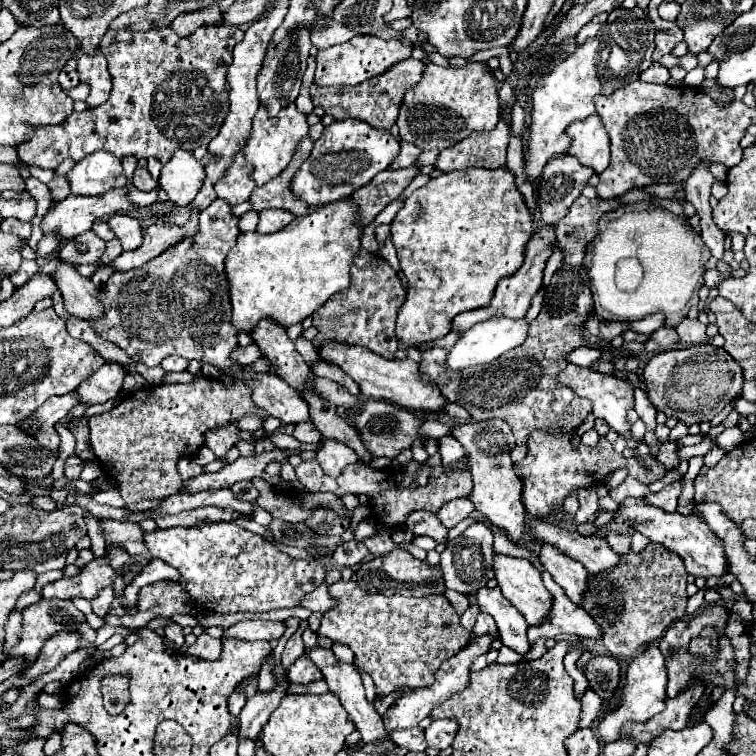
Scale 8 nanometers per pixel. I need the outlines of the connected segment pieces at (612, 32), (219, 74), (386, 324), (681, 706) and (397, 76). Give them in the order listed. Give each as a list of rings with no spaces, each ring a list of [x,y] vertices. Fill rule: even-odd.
[[[635,6],[625,16],[605,22],[601,32],[579,46],[567,60],[557,64],[551,74],[543,76],[533,90],[533,114],[527,134],[525,168],[527,178],[533,182],[549,158],[565,154],[571,148],[571,138],[565,134],[567,126],[575,120],[583,120],[593,114],[593,98],[597,94],[611,94],[613,90],[627,86],[639,78],[639,74],[651,66],[651,54],[655,50],[655,28],[647,10]]]
[[[203,26],[203,28],[195,30],[195,32],[193,32],[191,36],[187,36],[187,38],[177,36],[171,28],[155,28],[155,30],[149,30],[149,32],[111,30],[111,34],[107,32],[103,38],[107,38],[107,40],[111,38],[111,40],[113,40],[113,34],[115,34],[115,38],[119,36],[119,42],[127,42],[127,50],[131,50],[131,54],[135,54],[137,60],[131,62],[131,56],[129,56],[129,60],[123,60],[123,46],[121,46],[121,54],[119,54],[119,42],[109,42],[109,44],[105,46],[105,40],[103,40],[101,48],[103,48],[103,54],[105,54],[107,60],[109,60],[109,74],[111,74],[111,80],[113,80],[113,90],[111,90],[109,100],[107,100],[105,104],[97,106],[97,108],[87,108],[87,110],[83,110],[83,112],[73,112],[63,124],[57,124],[57,126],[39,126],[39,130],[33,132],[33,138],[29,138],[27,142],[23,142],[23,144],[17,146],[17,152],[19,152],[21,162],[25,162],[25,164],[29,164],[29,166],[43,168],[43,170],[55,170],[65,158],[73,158],[75,162],[79,162],[83,156],[89,156],[89,154],[93,154],[93,152],[97,152],[97,150],[107,150],[107,152],[115,154],[115,156],[121,158],[121,160],[127,158],[127,156],[135,156],[135,158],[157,158],[159,162],[165,164],[165,162],[173,156],[173,152],[175,152],[177,148],[195,150],[197,146],[209,144],[209,140],[215,138],[215,134],[219,132],[219,126],[223,124],[223,120],[225,120],[225,116],[227,116],[227,110],[229,110],[229,104],[227,104],[227,68],[229,68],[229,64],[231,64],[231,50],[235,48],[237,42],[243,40],[243,28],[239,28],[239,26],[223,26],[223,28],[221,28],[221,26],[219,26],[219,28],[215,28],[215,26]]]
[[[361,250],[351,266],[351,286],[333,294],[313,314],[313,326],[319,330],[319,334],[313,338],[313,344],[319,346],[323,340],[337,340],[363,346],[387,360],[393,360],[397,352],[395,320],[403,302],[405,288],[401,286],[399,274],[379,254],[369,254]]]
[[[695,684],[695,686],[691,686],[691,690],[683,690],[673,700],[667,698],[665,700],[665,710],[661,714],[653,716],[645,724],[635,724],[635,722],[625,724],[623,726],[623,736],[637,738],[639,742],[649,742],[655,734],[661,734],[663,730],[669,730],[669,728],[671,730],[681,730],[681,728],[685,728],[689,712],[701,700],[703,690],[705,690],[705,686]]]
[[[407,58],[407,60],[391,66],[391,70],[387,70],[375,78],[369,78],[367,82],[361,82],[357,86],[321,88],[321,86],[313,84],[311,86],[311,100],[313,100],[313,106],[321,106],[325,110],[325,114],[333,116],[333,120],[355,118],[355,120],[367,122],[369,126],[375,126],[375,130],[389,130],[397,120],[397,112],[399,112],[399,106],[403,102],[403,94],[415,82],[419,82],[423,68],[425,68],[425,64],[421,60]]]

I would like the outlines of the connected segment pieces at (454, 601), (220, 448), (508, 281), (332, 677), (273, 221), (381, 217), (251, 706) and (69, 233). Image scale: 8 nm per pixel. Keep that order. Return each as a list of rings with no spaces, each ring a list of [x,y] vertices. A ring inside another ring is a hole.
[[[445,590],[445,596],[447,596],[447,600],[451,602],[451,606],[455,608],[455,612],[461,616],[463,612],[465,612],[465,608],[469,606],[469,600],[467,600],[467,596],[464,594],[459,594],[459,592],[453,592],[453,590]]]
[[[227,424],[227,426],[221,426],[221,428],[209,430],[205,434],[205,446],[209,450],[213,450],[213,454],[223,456],[231,446],[235,446],[239,442],[237,432],[239,432],[237,424]]]
[[[543,226],[537,234],[533,234],[533,238],[531,238],[531,242],[527,244],[527,250],[525,250],[523,266],[515,274],[511,274],[509,278],[503,278],[497,284],[497,290],[495,290],[495,296],[493,296],[491,304],[485,306],[485,308],[477,308],[477,310],[457,314],[451,322],[451,330],[457,332],[457,334],[463,334],[471,326],[475,326],[477,322],[483,322],[483,320],[489,320],[489,318],[525,318],[525,314],[531,306],[531,298],[539,292],[539,288],[543,284],[545,262],[551,256],[555,244],[557,244],[557,238],[555,238],[555,232],[553,232],[553,226]]]
[[[313,648],[307,652],[307,658],[311,658],[315,662],[315,666],[323,672],[323,680],[327,682],[329,686],[329,692],[333,692],[341,704],[345,706],[345,710],[349,712],[351,720],[355,722],[355,728],[361,732],[361,740],[363,744],[375,744],[375,746],[381,746],[381,742],[385,740],[391,740],[387,730],[385,730],[385,724],[383,724],[383,718],[377,714],[375,706],[367,702],[365,698],[365,690],[363,690],[363,682],[361,682],[361,676],[357,674],[355,666],[353,664],[343,664],[343,662],[337,662],[333,652],[331,650],[323,650],[323,648]]]
[[[267,208],[259,212],[259,226],[257,232],[259,234],[273,234],[283,230],[289,222],[293,220],[293,216],[287,210],[277,210],[277,208]]]
[[[398,198],[388,204],[387,207],[377,215],[373,224],[370,225],[370,228],[374,229],[374,227],[379,224],[391,224],[397,212],[403,207],[404,201],[404,199]]]
[[[287,682],[277,684],[267,694],[257,692],[253,698],[247,700],[247,704],[243,706],[239,714],[239,720],[241,720],[239,740],[257,740],[261,736],[263,724],[269,720],[271,712],[277,708],[281,698],[285,696],[285,690],[287,690]]]
[[[125,188],[109,190],[101,196],[67,196],[65,200],[53,204],[41,218],[43,234],[57,234],[61,240],[69,240],[91,230],[97,218],[117,214],[121,210],[131,210],[133,204],[125,198]]]

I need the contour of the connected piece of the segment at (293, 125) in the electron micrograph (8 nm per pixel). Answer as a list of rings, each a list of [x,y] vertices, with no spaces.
[[[289,104],[285,106],[279,116],[271,118],[267,114],[267,108],[265,106],[259,106],[255,118],[253,118],[253,132],[251,132],[251,140],[247,142],[247,148],[243,150],[245,158],[255,166],[251,178],[255,180],[257,186],[263,186],[265,182],[269,182],[273,176],[277,176],[279,172],[283,172],[283,168],[291,162],[291,156],[295,152],[295,146],[297,142],[307,136],[307,130],[309,130],[309,124],[303,116],[303,112],[299,112],[295,108],[295,104]]]

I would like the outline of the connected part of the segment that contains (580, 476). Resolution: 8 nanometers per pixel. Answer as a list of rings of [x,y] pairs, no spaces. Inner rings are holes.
[[[535,430],[531,432],[531,438],[527,438],[527,456],[515,464],[515,474],[523,482],[521,500],[527,514],[537,518],[551,516],[561,508],[563,500],[569,494],[579,494],[581,488],[589,488],[593,484],[599,486],[603,484],[605,478],[609,478],[621,468],[627,468],[629,476],[637,478],[643,484],[661,480],[669,472],[653,454],[647,454],[643,458],[625,458],[623,454],[617,454],[613,450],[613,444],[605,436],[599,436],[599,442],[595,448],[583,442],[575,446],[573,444],[575,436],[577,436],[575,430],[571,432],[559,430],[555,434],[549,430]],[[643,462],[647,462],[647,466],[643,466]]]

